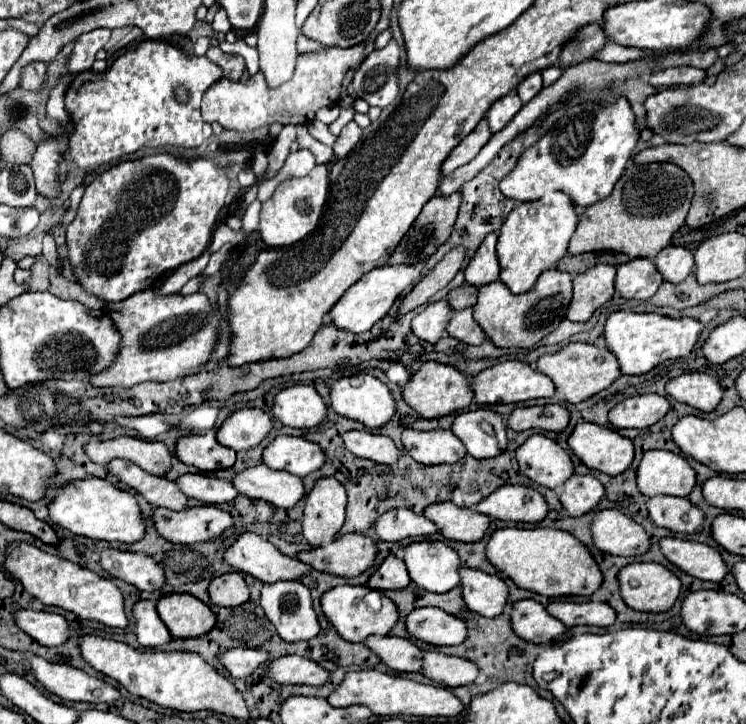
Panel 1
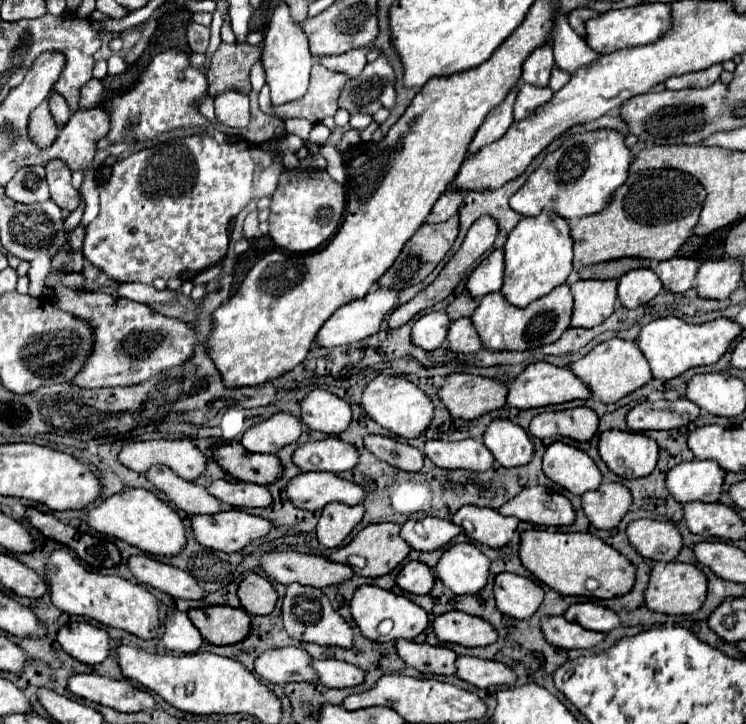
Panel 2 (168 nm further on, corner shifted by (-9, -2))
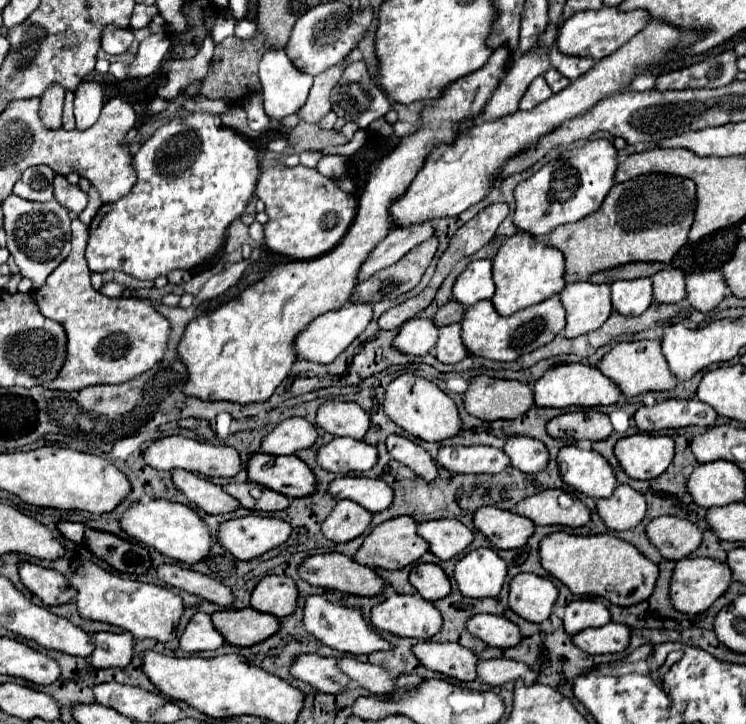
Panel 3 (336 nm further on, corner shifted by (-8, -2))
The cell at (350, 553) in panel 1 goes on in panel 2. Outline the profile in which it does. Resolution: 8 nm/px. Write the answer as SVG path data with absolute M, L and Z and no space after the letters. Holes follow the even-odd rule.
M382 522L382 524L370 524L362 532L354 536L354 540L330 556L332 562L348 564L348 558L352 554L364 556L368 560L366 568L362 568L360 576L384 576L390 574L412 550L410 544L400 536L402 524Z

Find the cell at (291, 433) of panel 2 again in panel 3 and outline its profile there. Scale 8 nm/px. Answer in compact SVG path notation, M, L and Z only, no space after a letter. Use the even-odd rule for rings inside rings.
M287 418L279 422L261 442L261 452L281 456L295 454L301 448L309 448L317 438L313 424L305 418Z

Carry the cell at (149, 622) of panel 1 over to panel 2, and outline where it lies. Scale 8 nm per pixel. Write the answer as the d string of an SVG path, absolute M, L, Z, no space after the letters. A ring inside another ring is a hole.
M172 612L166 620L166 632L162 636L166 650L172 652L198 652L206 640L198 632L198 628L190 622L186 612Z

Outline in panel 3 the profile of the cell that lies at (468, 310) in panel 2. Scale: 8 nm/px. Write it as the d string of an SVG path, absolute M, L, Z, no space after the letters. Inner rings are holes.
M451 300L451 302L447 302L447 304L443 304L439 308L439 312L435 314L433 322L437 326L447 326L447 324L453 324L453 322L461 322L463 314L465 314L465 306L455 302L455 300Z

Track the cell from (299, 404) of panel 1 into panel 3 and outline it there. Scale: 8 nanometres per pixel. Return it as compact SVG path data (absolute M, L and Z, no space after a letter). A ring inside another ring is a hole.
M327 400L319 406L315 422L333 436L351 436L361 440L369 428L369 414L355 402Z

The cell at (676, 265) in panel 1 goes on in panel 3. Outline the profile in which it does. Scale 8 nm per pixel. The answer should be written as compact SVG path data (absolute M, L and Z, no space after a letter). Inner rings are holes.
M667 268L653 276L653 296L663 304L677 304L685 298L685 272L681 268Z

